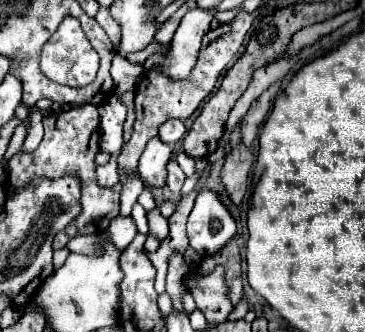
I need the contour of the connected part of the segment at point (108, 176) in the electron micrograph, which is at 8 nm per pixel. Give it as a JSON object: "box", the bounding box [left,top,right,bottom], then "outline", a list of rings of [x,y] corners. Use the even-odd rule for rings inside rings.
{"box":[96,151,120,187],"outline":[[[120,151],[112,155],[108,165],[96,169],[96,181],[98,181],[98,185],[102,185],[102,187],[114,187],[118,183],[117,157],[119,153]]]}

